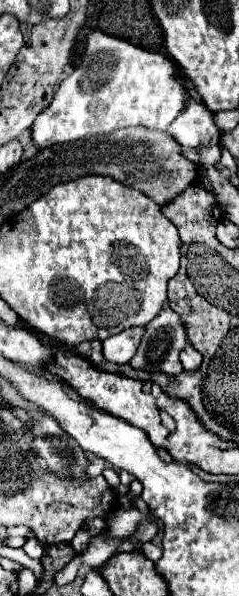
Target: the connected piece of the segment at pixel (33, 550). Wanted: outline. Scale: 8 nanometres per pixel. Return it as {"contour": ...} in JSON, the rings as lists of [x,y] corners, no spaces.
{"contour":[[[29,538],[29,540],[23,544],[23,550],[25,550],[31,558],[35,558],[35,560],[39,560],[39,558],[43,556],[43,552],[45,552],[43,544],[41,544],[37,538]]]}

